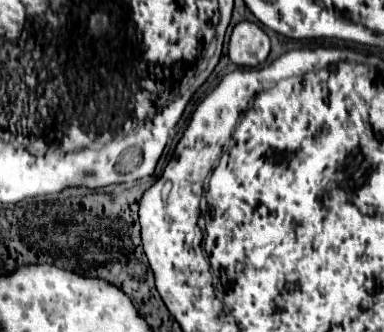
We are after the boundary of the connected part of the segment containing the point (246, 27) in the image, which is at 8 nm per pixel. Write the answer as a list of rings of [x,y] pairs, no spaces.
[[[240,21],[228,43],[230,61],[240,67],[258,67],[266,61],[270,53],[270,39],[268,35],[250,21]]]

